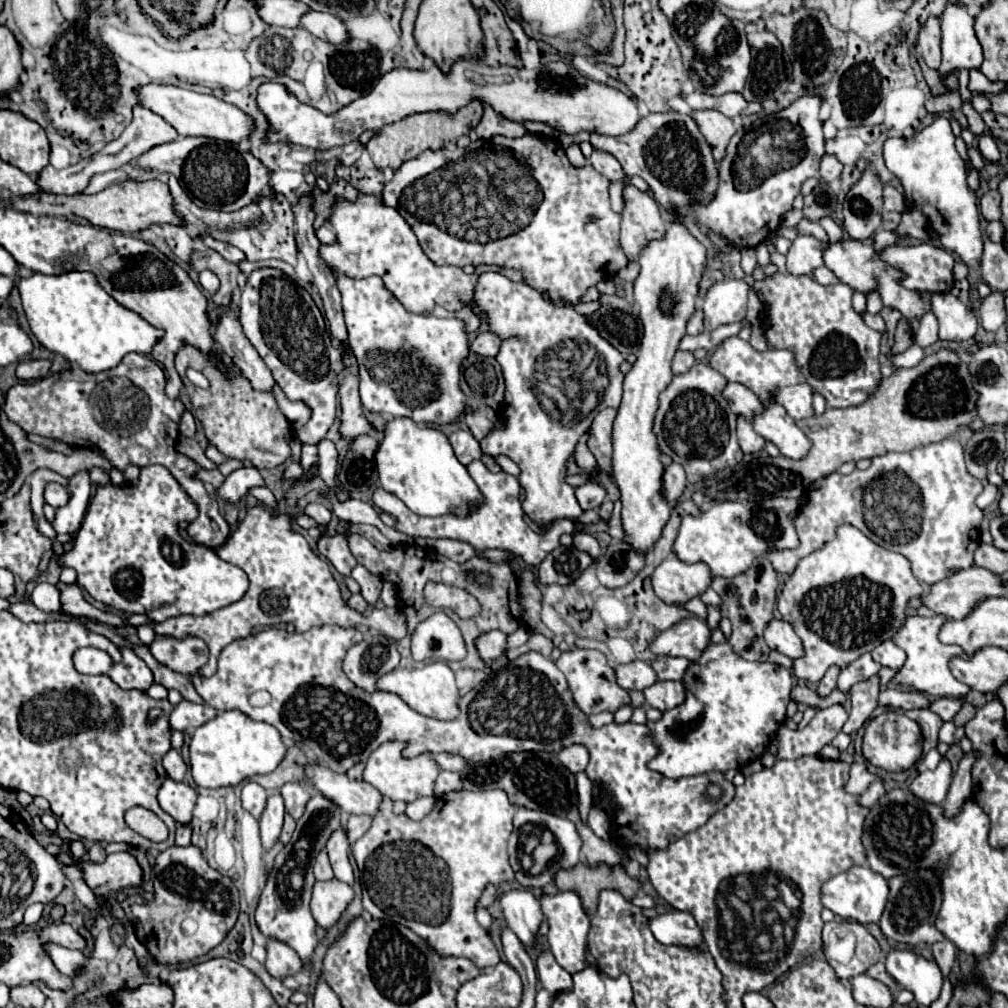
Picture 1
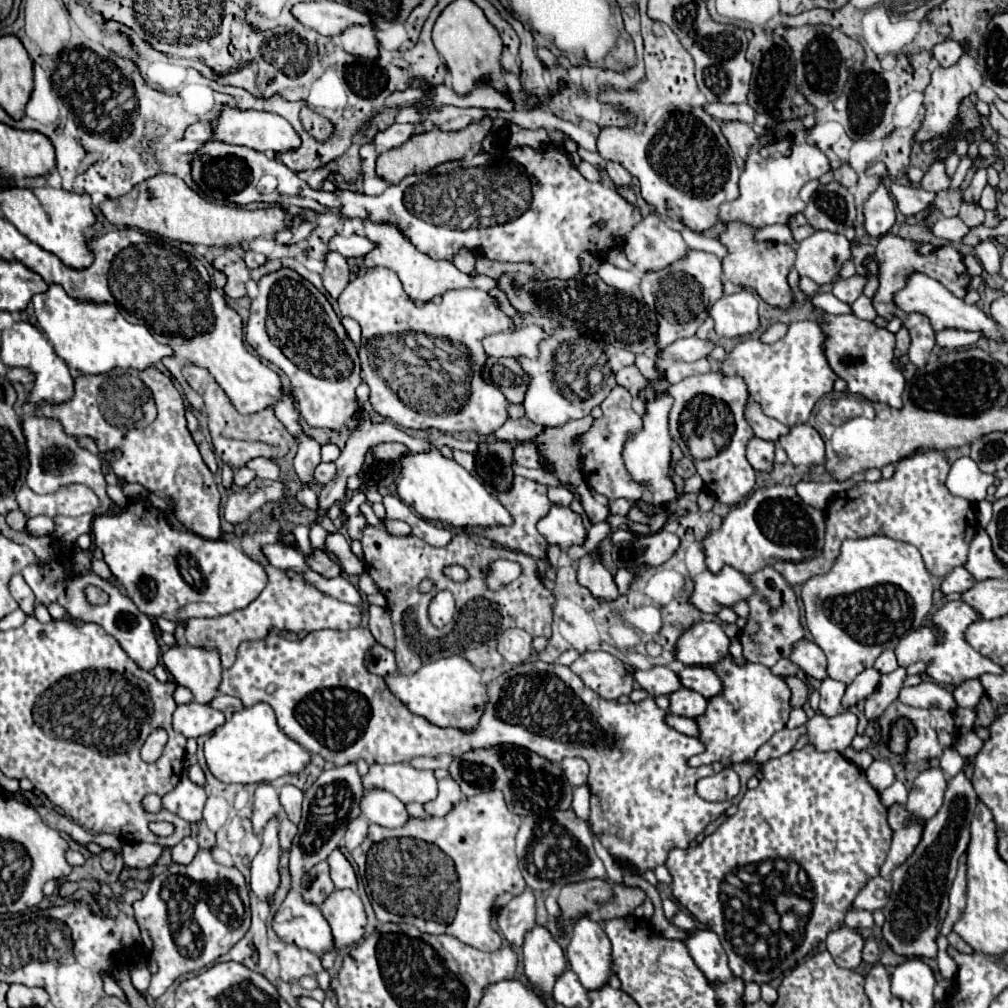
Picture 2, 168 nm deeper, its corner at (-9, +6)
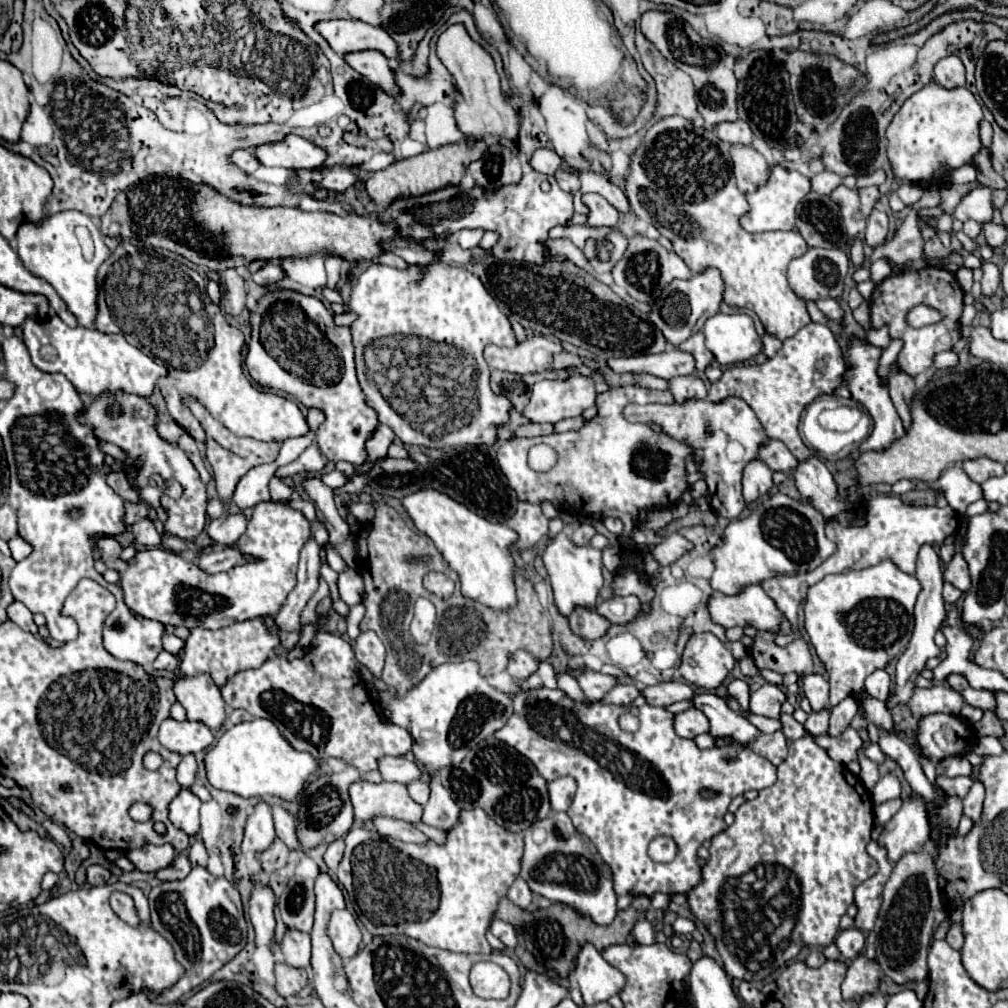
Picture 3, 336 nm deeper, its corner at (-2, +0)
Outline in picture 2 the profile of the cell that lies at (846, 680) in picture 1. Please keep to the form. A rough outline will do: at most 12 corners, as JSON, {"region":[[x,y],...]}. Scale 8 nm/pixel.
{"region":[[866,669],[846,687],[842,709],[874,691],[880,673]]}

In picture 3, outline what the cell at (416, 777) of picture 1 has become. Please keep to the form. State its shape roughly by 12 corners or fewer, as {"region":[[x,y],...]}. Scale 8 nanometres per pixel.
{"region":[[355,781],[355,819],[387,815],[417,823],[423,805],[403,783]]}

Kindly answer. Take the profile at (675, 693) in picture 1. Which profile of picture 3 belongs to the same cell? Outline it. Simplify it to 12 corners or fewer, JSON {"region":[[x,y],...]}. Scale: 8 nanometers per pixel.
{"region":[[699,709],[675,715],[679,737],[693,739],[709,731],[709,719]]}

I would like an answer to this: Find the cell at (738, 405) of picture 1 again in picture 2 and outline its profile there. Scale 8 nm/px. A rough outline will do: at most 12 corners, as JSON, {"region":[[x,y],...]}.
{"region":[[754,401],[746,405],[746,421],[756,437],[778,443],[786,425],[766,417]]}

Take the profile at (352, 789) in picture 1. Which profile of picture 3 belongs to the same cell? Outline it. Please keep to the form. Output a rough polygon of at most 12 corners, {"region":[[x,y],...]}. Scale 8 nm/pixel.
{"region":[[373,817],[383,837],[425,843],[427,837],[403,819]]}

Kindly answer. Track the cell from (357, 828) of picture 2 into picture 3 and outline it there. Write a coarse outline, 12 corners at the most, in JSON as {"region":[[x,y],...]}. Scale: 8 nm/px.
{"region":[[337,839],[325,853],[329,871],[335,871],[345,851],[345,841]]}

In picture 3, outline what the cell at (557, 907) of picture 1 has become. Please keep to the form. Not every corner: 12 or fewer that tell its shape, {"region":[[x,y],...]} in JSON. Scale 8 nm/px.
{"region":[[591,943],[569,977],[585,1005],[607,1001],[625,985]]}

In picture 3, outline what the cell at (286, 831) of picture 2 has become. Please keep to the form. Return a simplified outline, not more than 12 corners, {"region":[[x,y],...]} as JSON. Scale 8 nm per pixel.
{"region":[[275,839],[259,857],[265,873],[285,867],[289,849]]}

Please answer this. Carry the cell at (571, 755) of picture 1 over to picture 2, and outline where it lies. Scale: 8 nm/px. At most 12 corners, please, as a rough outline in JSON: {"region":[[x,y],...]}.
{"region":[[580,757],[564,759],[564,771],[572,787],[586,785],[588,763]]}

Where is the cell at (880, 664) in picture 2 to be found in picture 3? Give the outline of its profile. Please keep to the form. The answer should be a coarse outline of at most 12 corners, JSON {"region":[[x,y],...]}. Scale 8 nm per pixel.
{"region":[[873,671],[865,689],[875,699],[885,701],[891,689],[887,671]]}

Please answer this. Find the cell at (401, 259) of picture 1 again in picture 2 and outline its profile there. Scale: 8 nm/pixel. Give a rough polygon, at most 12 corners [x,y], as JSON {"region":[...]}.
{"region":[[364,221],[364,267],[398,273],[412,301],[496,283],[420,253],[394,225]]}

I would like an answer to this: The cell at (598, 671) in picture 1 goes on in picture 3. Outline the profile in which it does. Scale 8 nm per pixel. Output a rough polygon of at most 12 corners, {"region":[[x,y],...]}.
{"region":[[585,669],[577,675],[587,701],[601,701],[619,683],[613,675]]}

